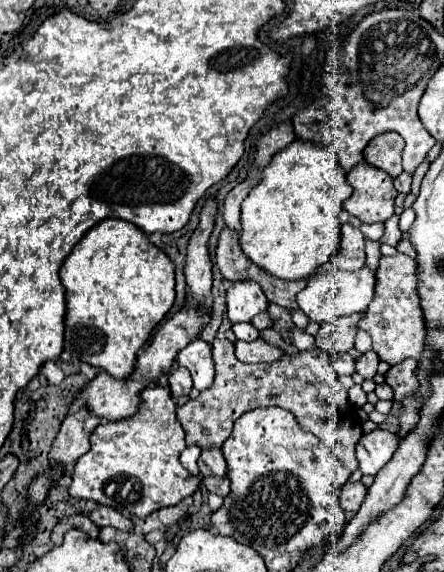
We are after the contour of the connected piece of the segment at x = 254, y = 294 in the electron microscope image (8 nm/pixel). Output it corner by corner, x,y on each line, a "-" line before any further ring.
240,281
228,289
226,295
226,315
230,323
250,323
252,317
268,309
268,299
260,285
254,281

